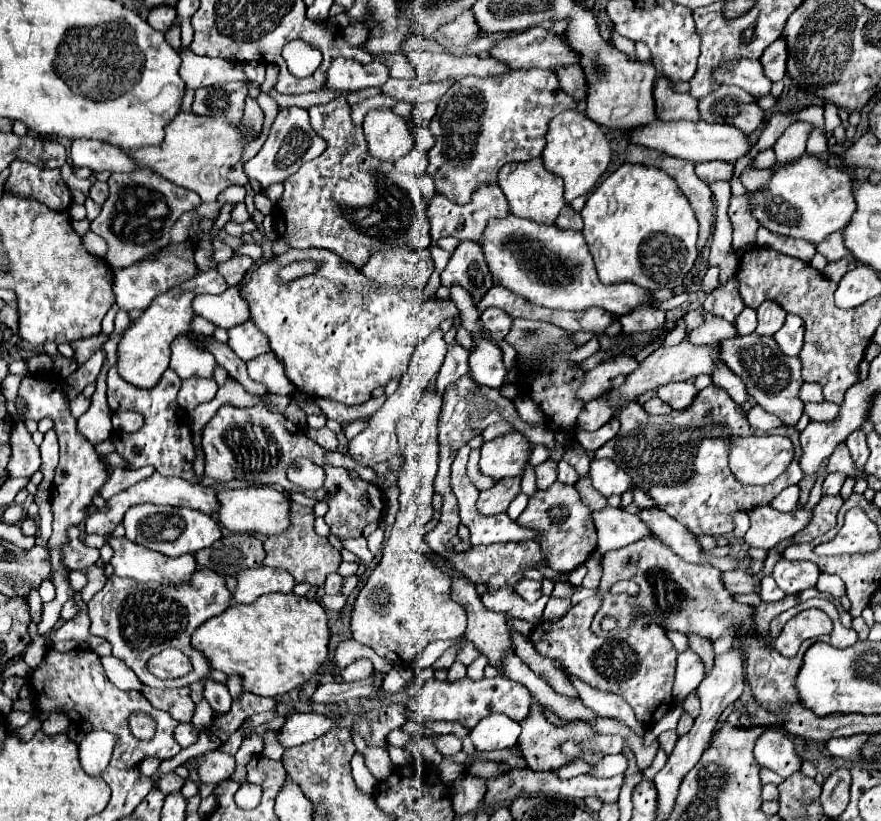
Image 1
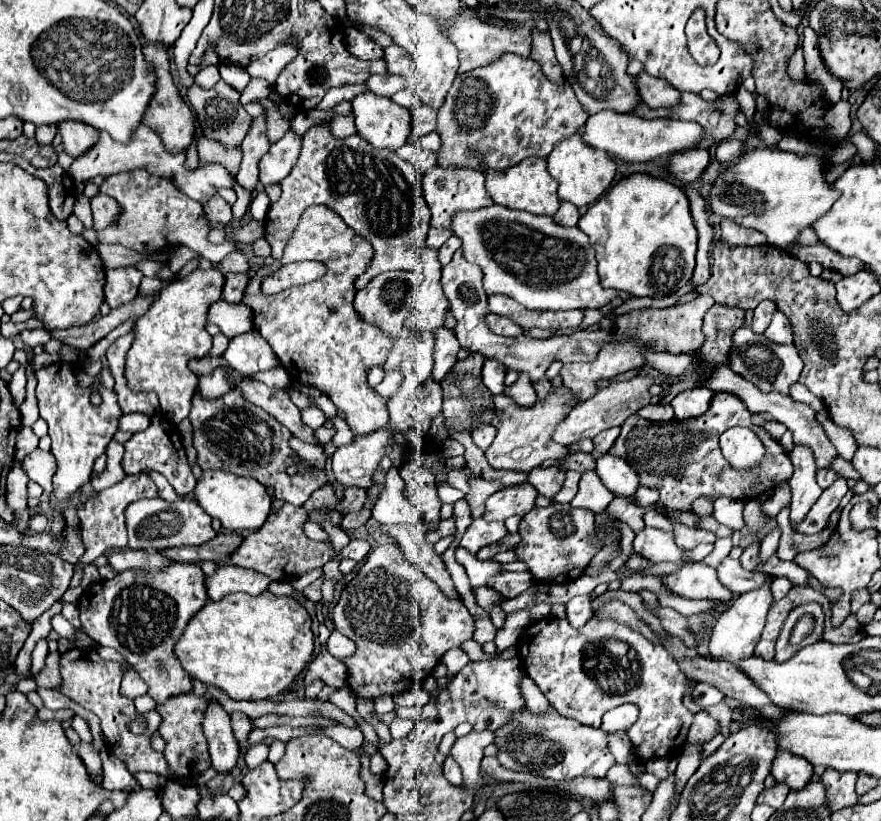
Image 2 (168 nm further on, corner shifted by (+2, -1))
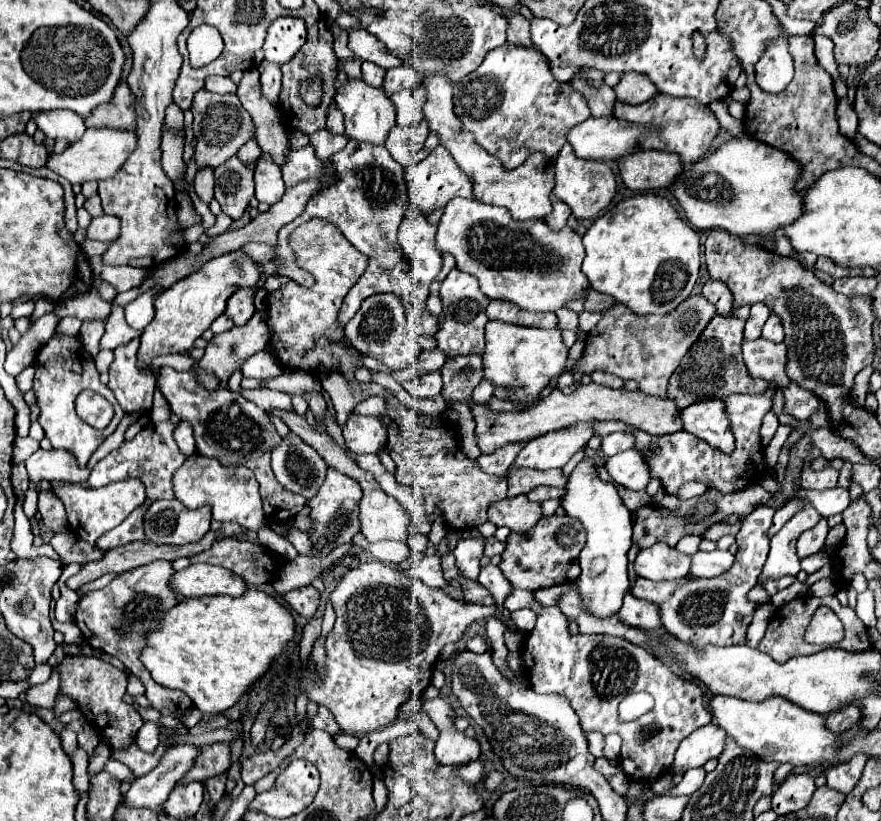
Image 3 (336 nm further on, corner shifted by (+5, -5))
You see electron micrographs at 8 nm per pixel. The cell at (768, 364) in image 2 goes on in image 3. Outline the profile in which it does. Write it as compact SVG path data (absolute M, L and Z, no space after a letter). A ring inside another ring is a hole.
M764 338L758 340L744 340L742 342L742 356L748 372L752 378L762 378L768 382L778 382L780 388L790 384L790 378L786 376L786 346L768 342Z

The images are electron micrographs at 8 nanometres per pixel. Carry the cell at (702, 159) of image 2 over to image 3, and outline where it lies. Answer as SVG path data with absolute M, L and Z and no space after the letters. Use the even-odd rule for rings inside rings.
M636 150L616 160L620 176L630 190L668 188L680 174L680 158L660 150Z

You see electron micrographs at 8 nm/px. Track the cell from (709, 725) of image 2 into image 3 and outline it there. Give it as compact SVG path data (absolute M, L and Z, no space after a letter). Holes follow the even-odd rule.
M702 726L686 736L678 750L672 764L674 774L684 774L690 768L700 768L708 760L718 758L726 746L726 734L718 726Z

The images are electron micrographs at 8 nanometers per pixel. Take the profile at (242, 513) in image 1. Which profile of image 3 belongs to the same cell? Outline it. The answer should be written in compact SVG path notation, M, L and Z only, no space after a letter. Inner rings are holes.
M192 454L174 472L172 488L174 488L174 496L186 508L200 508L204 504L210 504L214 520L218 522L234 520L252 532L258 532L264 526L264 510L260 506L256 478L244 466L222 466L218 458L206 458L200 454Z

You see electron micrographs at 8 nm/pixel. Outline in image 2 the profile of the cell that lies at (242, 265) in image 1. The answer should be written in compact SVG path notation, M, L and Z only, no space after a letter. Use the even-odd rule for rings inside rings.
M227 272L225 274L225 284L223 284L223 300L241 302L241 296L243 296L243 290L245 290L247 282L249 282L249 278L245 274Z

